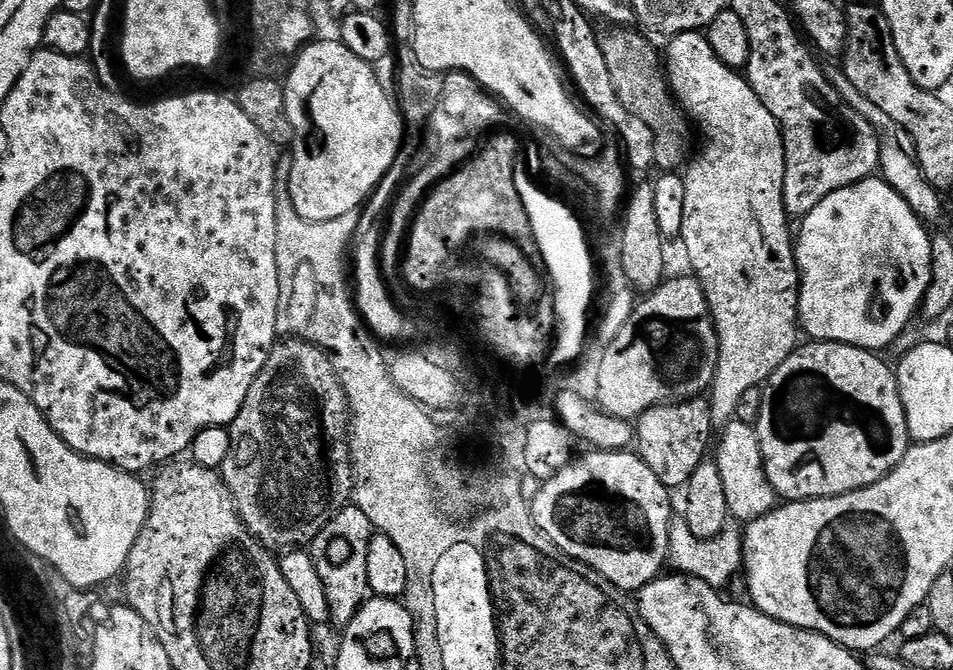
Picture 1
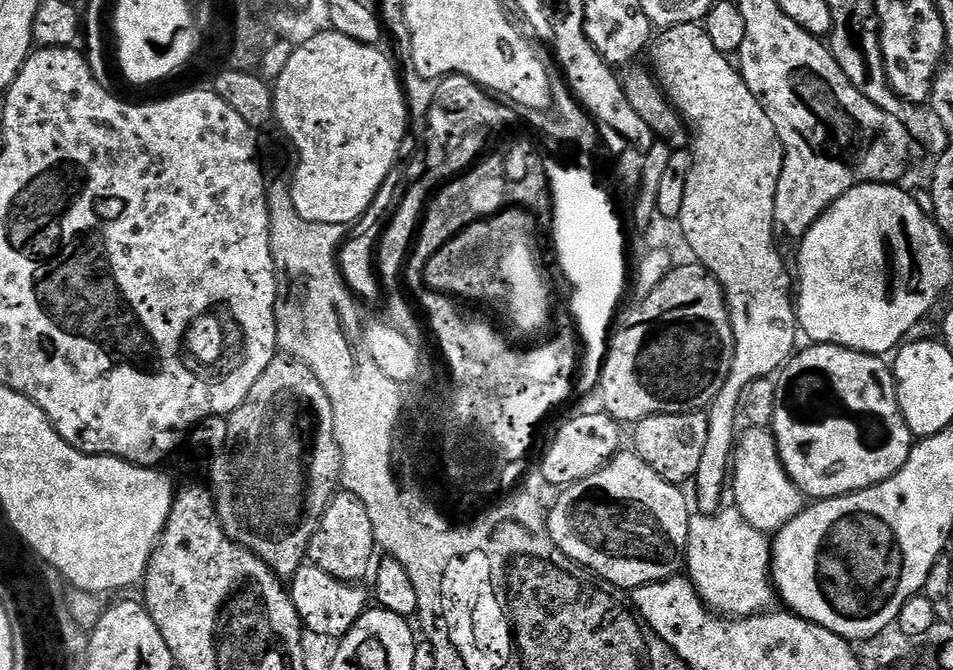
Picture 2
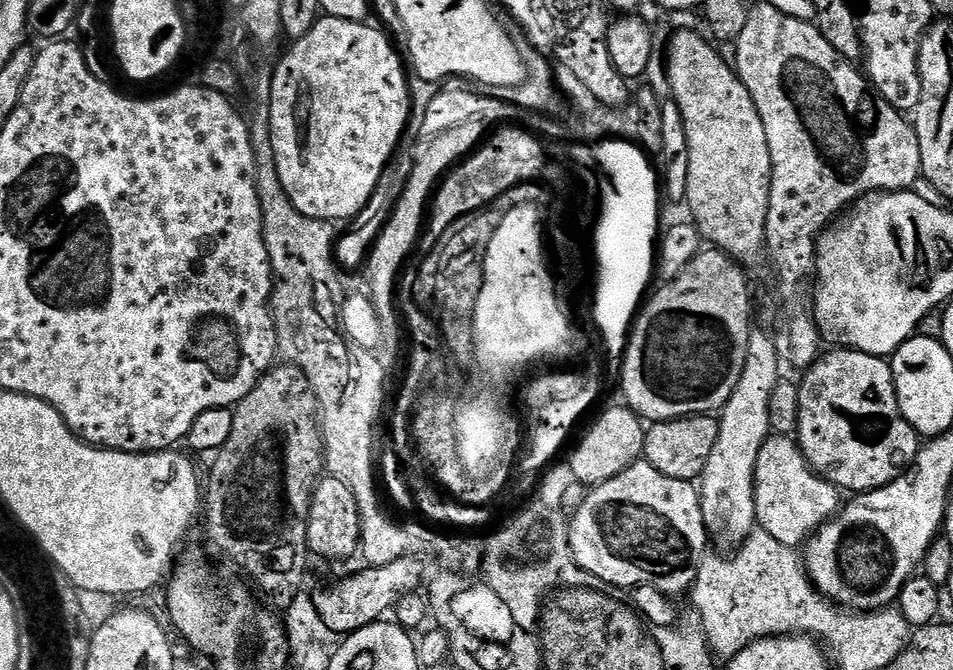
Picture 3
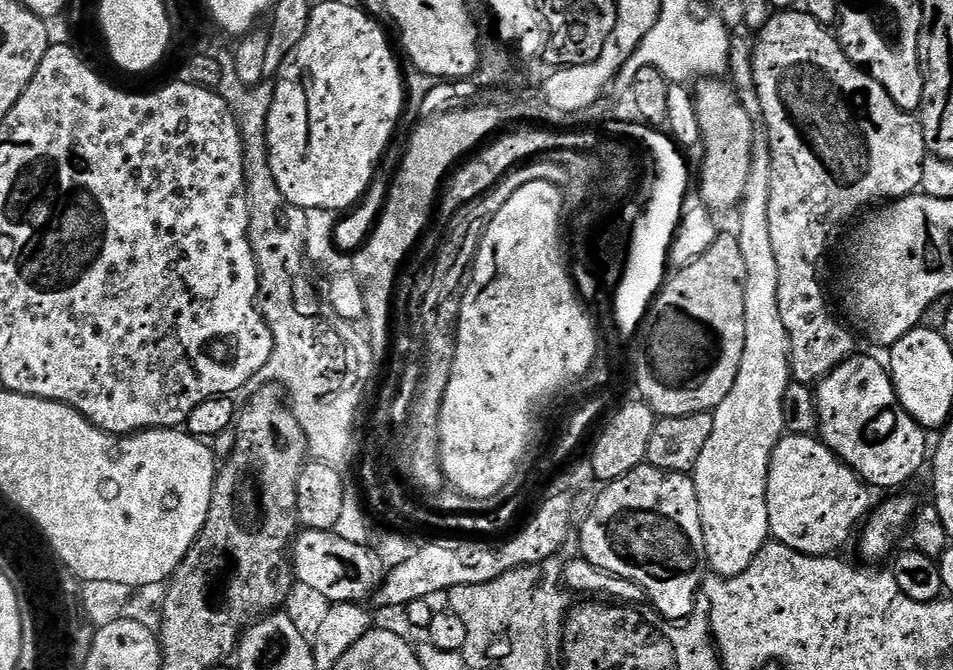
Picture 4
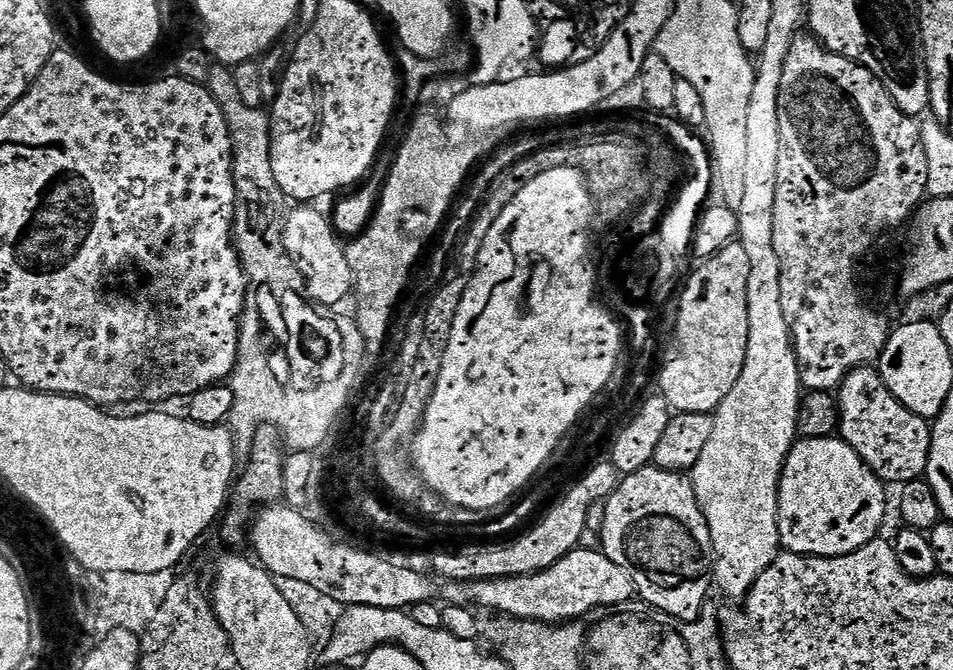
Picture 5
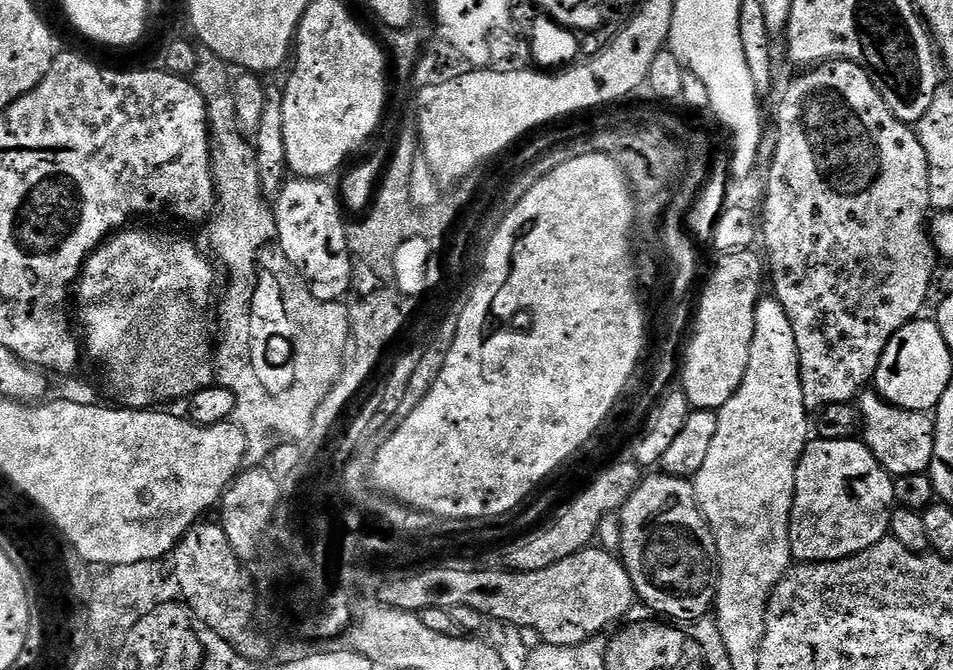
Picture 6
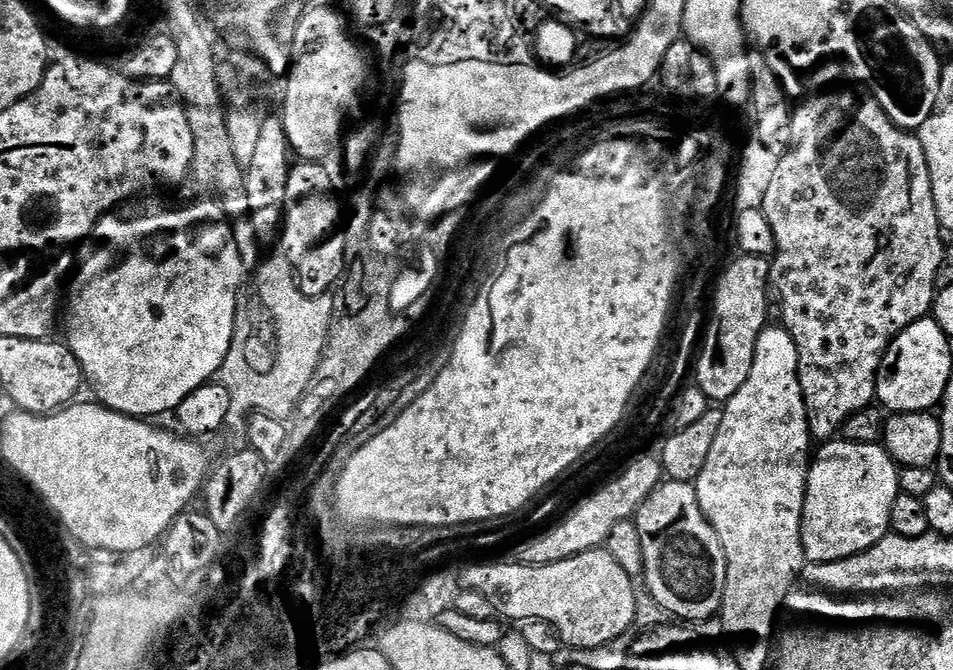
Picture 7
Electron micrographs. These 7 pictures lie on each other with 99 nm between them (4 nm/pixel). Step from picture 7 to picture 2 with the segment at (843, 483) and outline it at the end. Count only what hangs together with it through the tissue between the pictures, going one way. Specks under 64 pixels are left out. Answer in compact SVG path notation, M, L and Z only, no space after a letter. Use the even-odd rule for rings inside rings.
M751 426L745 429L745 432L743 429L739 433L738 447L734 453L734 507L742 514L742 518L746 518L746 522L750 522L750 526L754 526L754 530L775 534L783 524L788 524L799 512L804 511L806 497L786 474L771 431Z

